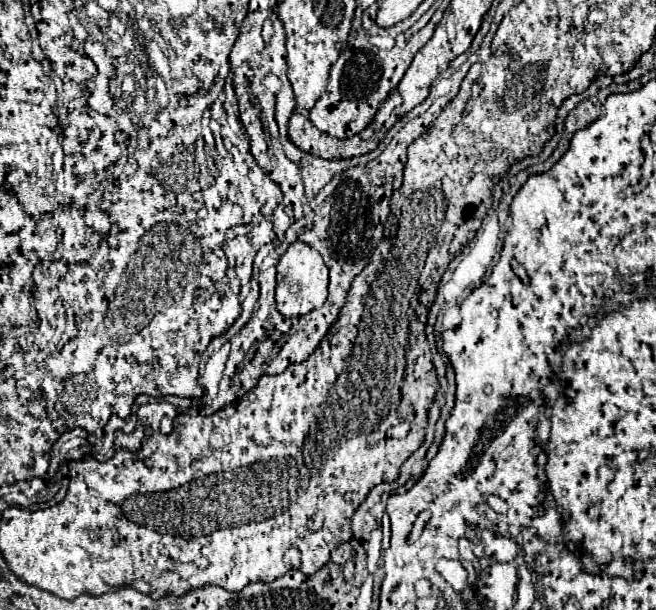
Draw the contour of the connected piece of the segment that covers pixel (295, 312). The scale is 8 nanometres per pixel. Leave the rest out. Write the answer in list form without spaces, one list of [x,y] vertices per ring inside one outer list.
[[[296,240],[294,244],[290,244],[290,248],[280,256],[278,262],[278,284],[276,284],[276,306],[278,310],[288,316],[288,318],[296,318],[296,316],[304,316],[314,308],[320,308],[326,302],[326,294],[328,294],[328,268],[322,260],[322,256],[306,246],[304,242]]]

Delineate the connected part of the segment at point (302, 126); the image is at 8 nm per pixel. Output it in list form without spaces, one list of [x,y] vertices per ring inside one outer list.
[[[296,110],[288,122],[288,136],[298,148],[306,152],[306,118]]]

